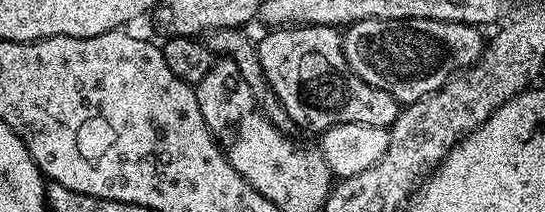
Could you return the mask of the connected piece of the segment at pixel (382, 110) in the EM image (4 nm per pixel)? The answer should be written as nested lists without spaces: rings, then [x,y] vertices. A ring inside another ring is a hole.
[[[286,25],[268,33],[270,35],[263,36],[256,44],[259,62],[263,65],[271,89],[278,95],[279,101],[298,128],[306,127],[309,131],[322,133],[340,123],[362,122],[363,125],[388,128],[396,121],[397,115],[403,108],[402,104],[398,103],[390,93],[367,84],[351,70],[347,57],[344,56],[342,32],[338,28]]]

